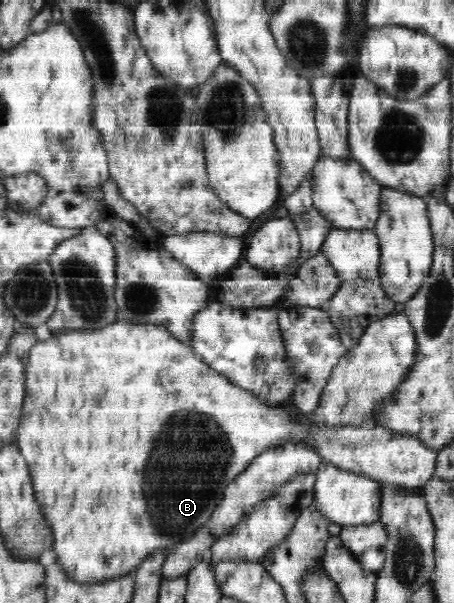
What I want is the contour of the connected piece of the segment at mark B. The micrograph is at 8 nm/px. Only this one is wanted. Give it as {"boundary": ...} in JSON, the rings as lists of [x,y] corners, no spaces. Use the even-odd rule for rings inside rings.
{"boundary":[[[117,320],[111,324],[107,324],[109,328],[101,328],[101,332],[85,332],[81,331],[64,331],[57,332],[56,334],[51,334],[51,337],[44,342],[39,342],[36,346],[33,346],[30,354],[27,366],[25,366],[25,398],[22,408],[21,420],[18,424],[17,429],[17,440],[16,444],[20,446],[20,452],[25,458],[27,465],[29,466],[29,473],[31,476],[31,481],[33,481],[35,501],[37,505],[41,507],[41,513],[43,513],[42,518],[45,519],[46,526],[48,526],[49,531],[52,533],[52,550],[56,554],[56,564],[60,566],[63,573],[71,579],[71,581],[77,580],[77,583],[87,583],[87,584],[102,584],[104,581],[109,581],[112,579],[119,579],[120,577],[125,577],[134,572],[137,572],[137,568],[148,559],[149,556],[153,555],[153,552],[165,551],[165,548],[179,544],[180,542],[190,539],[197,531],[203,527],[206,522],[211,518],[213,512],[217,509],[217,506],[221,503],[225,489],[229,486],[229,483],[233,483],[233,480],[237,479],[255,460],[261,456],[261,454],[269,449],[273,450],[275,448],[281,448],[285,444],[293,445],[309,445],[309,448],[315,449],[319,453],[321,460],[326,463],[333,464],[339,469],[344,469],[345,471],[350,471],[356,473],[357,475],[367,476],[380,484],[394,484],[394,486],[411,488],[424,487],[425,484],[434,476],[436,470],[436,460],[438,459],[438,452],[435,450],[430,450],[423,441],[418,440],[415,436],[408,436],[407,434],[395,433],[395,431],[383,426],[373,423],[362,425],[333,425],[332,427],[313,427],[313,424],[309,423],[308,420],[304,420],[304,414],[301,412],[289,411],[284,405],[269,405],[267,402],[262,401],[259,397],[253,395],[253,392],[249,389],[244,389],[236,384],[233,384],[226,375],[215,371],[215,369],[209,367],[204,360],[201,360],[189,347],[189,344],[177,340],[174,336],[171,336],[165,328],[152,326],[149,324],[149,328],[137,328],[133,324]],[[149,514],[151,514],[151,522],[155,526],[153,532],[149,532]]]}

